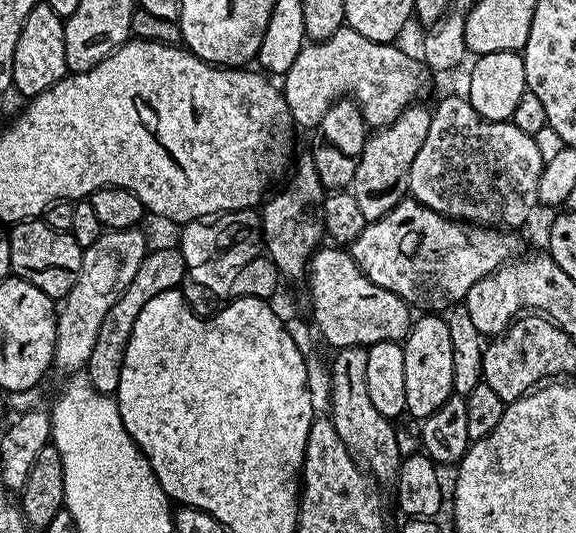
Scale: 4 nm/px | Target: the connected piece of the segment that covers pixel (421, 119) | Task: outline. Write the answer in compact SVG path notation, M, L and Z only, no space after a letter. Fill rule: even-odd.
M417 106L406 107L399 113L399 117L395 117L393 123L376 128L365 140L365 148L355 169L351 190L366 221L391 213L391 209L395 209L395 205L399 205L410 194L408 178L411 174L411 163L426 140L432 119L432 110L428 106Z

